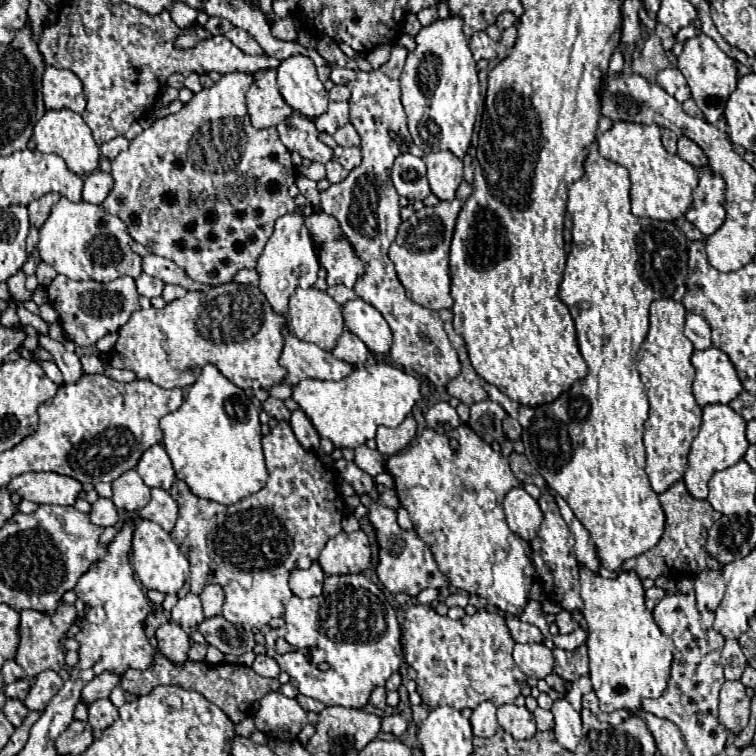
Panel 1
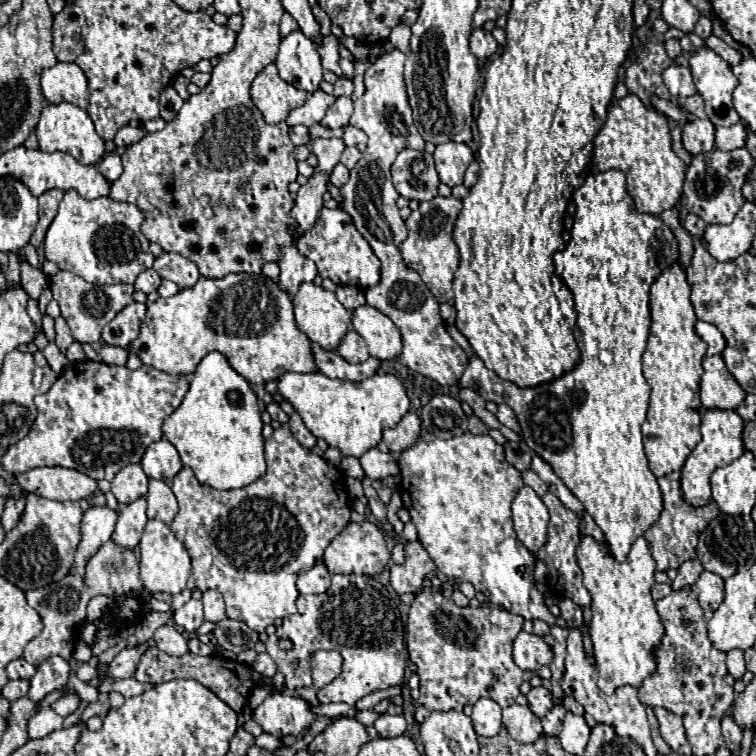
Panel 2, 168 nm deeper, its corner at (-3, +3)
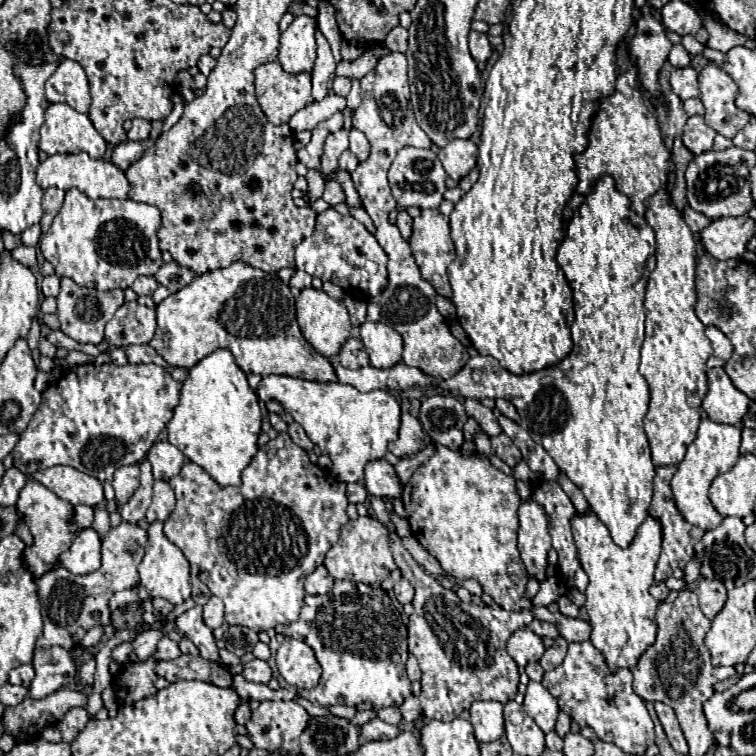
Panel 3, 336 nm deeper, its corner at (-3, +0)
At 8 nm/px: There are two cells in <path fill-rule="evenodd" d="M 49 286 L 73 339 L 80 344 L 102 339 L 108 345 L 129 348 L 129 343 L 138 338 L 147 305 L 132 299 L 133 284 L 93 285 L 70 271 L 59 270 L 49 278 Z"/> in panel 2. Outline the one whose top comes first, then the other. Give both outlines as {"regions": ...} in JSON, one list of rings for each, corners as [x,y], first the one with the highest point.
{"regions":[[[[59,270],[54,277],[49,278],[50,290],[53,300],[59,305],[61,316],[64,317],[73,339],[80,344],[93,344],[101,341],[104,327],[122,311],[126,305],[133,301],[133,284],[93,285],[82,277]]],[[[132,301],[104,327],[101,339],[108,345],[129,348],[138,338],[147,305]]]]}

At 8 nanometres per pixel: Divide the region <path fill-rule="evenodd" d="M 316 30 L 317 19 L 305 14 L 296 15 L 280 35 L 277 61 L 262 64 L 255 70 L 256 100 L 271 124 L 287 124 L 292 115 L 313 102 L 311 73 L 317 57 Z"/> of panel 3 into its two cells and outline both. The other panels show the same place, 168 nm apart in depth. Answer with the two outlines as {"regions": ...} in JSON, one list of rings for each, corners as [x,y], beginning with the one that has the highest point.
{"regions":[[[[296,15],[279,39],[277,62],[288,74],[311,75],[317,57],[317,19]]],[[[277,61],[262,64],[255,70],[255,96],[268,122],[276,126],[287,124],[292,115],[313,102],[311,75],[288,74]]]]}

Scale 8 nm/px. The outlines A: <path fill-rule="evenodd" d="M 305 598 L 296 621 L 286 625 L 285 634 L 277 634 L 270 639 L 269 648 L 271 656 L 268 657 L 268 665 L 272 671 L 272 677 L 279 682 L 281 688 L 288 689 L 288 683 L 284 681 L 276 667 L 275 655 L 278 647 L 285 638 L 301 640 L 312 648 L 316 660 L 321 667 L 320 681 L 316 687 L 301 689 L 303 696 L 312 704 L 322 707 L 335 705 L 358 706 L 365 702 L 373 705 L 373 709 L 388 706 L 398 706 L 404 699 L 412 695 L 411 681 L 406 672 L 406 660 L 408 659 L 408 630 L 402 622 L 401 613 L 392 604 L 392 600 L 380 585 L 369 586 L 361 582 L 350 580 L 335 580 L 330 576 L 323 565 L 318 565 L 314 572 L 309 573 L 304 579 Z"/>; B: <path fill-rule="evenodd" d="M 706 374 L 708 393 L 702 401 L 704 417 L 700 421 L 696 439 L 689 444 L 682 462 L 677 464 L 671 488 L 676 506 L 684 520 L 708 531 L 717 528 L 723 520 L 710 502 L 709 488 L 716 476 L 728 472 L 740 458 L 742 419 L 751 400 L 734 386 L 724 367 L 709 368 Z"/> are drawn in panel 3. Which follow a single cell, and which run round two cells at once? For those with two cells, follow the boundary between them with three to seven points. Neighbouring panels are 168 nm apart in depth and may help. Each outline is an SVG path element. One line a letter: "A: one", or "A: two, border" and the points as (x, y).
A: two, border (335, 580), (326, 593), (305, 595)
B: two, border (704, 416), (715, 421), (741, 427)

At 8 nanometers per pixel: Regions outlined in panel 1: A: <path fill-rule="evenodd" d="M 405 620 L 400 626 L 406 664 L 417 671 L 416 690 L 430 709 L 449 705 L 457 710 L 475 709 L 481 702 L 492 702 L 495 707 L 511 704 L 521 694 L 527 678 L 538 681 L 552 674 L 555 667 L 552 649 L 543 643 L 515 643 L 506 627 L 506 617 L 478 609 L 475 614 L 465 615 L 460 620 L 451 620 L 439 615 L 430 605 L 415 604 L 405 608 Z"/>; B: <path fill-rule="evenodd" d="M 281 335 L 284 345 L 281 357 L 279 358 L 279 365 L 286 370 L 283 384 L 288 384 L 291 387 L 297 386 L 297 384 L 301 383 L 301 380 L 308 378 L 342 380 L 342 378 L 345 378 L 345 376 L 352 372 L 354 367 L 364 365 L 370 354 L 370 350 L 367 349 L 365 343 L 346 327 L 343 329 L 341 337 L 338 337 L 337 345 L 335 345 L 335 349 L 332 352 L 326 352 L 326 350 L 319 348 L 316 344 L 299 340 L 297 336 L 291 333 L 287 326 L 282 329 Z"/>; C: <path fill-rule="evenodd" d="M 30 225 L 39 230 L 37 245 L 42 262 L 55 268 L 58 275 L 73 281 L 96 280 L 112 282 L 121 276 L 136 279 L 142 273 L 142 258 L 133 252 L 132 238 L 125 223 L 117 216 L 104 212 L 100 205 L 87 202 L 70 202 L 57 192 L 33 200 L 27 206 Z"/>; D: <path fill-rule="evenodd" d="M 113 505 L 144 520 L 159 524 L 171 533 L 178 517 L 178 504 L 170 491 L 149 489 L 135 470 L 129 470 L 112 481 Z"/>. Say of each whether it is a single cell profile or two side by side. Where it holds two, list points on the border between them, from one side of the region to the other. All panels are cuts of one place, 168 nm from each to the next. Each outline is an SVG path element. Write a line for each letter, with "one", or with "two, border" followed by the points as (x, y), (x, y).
A: two, border (515, 643), (511, 652), (512, 660), (528, 676)
B: two, border (332, 352), (337, 358), (350, 363), (353, 367)
C: two, border (61, 197), (50, 208), (40, 228)
D: two, border (151, 489), (150, 499), (136, 515)

